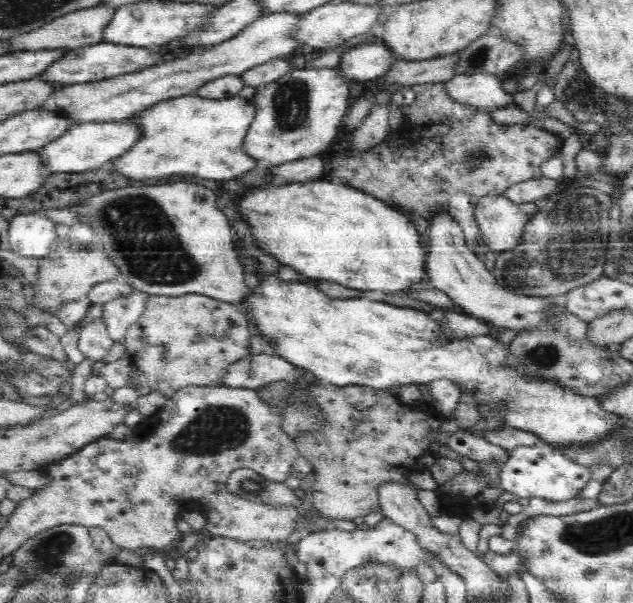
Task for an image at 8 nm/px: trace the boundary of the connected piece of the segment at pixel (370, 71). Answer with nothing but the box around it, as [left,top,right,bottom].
[333,41,396,84]

